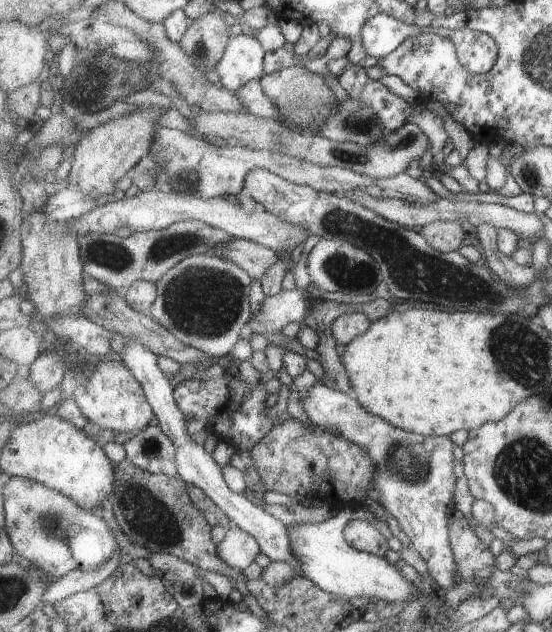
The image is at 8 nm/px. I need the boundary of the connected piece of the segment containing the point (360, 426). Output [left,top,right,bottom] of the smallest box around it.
[300,382,459,592]

